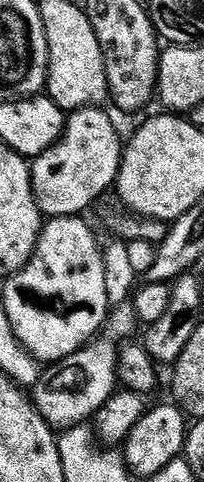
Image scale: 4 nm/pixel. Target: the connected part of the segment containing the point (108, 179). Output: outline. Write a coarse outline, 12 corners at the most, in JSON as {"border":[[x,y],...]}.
{"border":[[98,118],[36,178],[47,219],[85,215],[115,189],[124,145]]}

